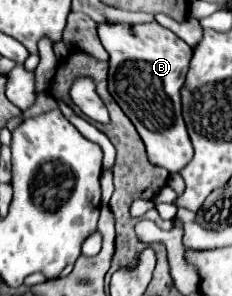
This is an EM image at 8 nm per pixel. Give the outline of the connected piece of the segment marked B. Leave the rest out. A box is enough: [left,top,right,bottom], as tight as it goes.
[98,23,192,173]

